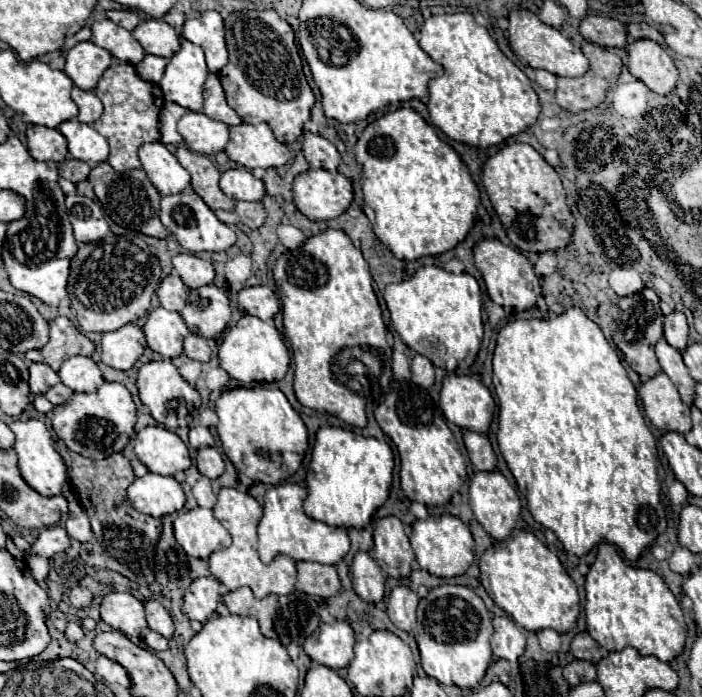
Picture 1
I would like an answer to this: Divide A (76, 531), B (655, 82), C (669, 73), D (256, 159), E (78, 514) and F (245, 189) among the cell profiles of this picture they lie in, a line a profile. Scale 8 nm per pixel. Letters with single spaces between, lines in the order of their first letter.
A E
B C
D
F

